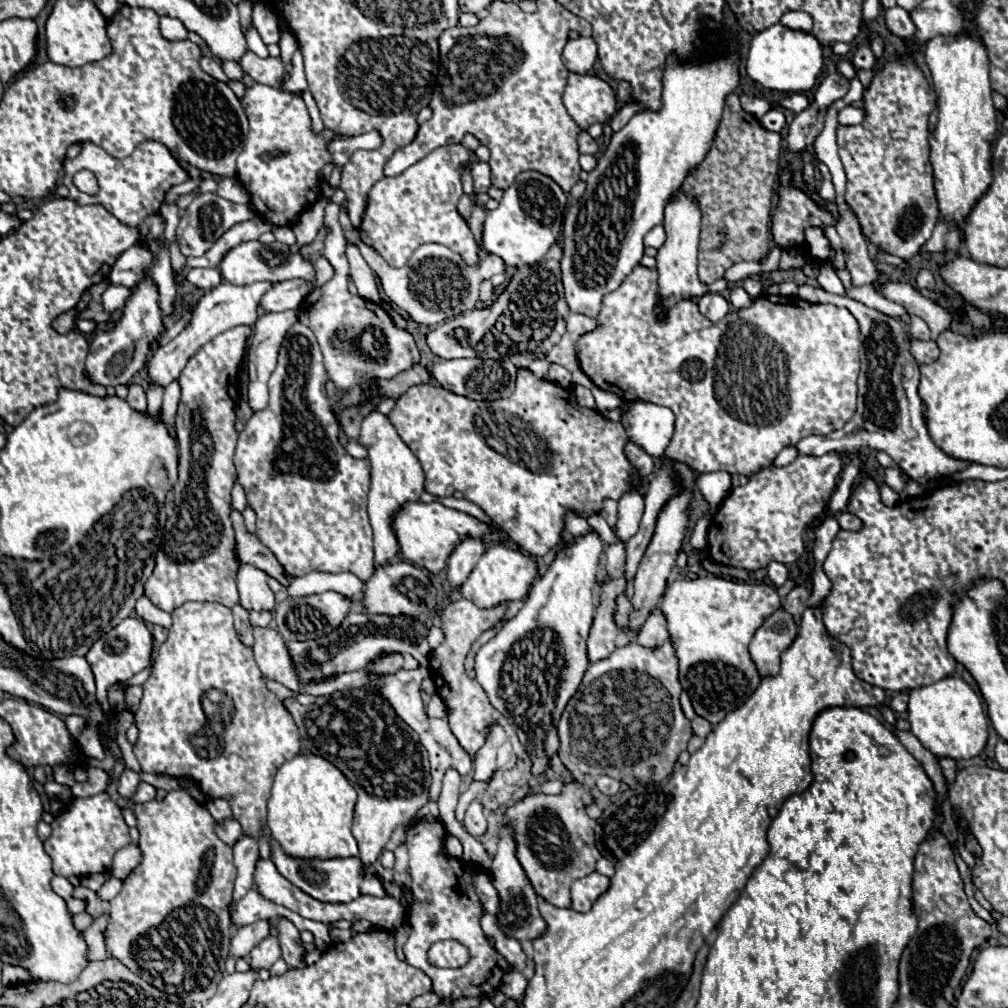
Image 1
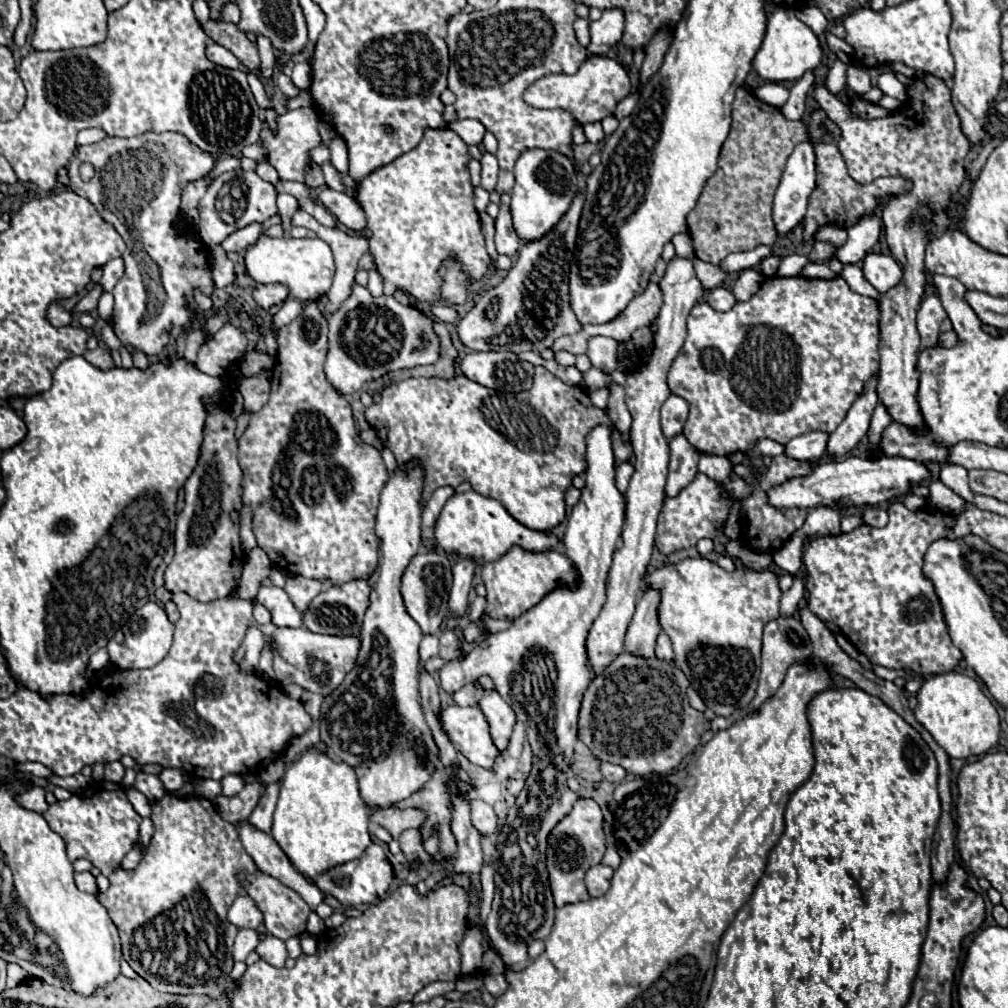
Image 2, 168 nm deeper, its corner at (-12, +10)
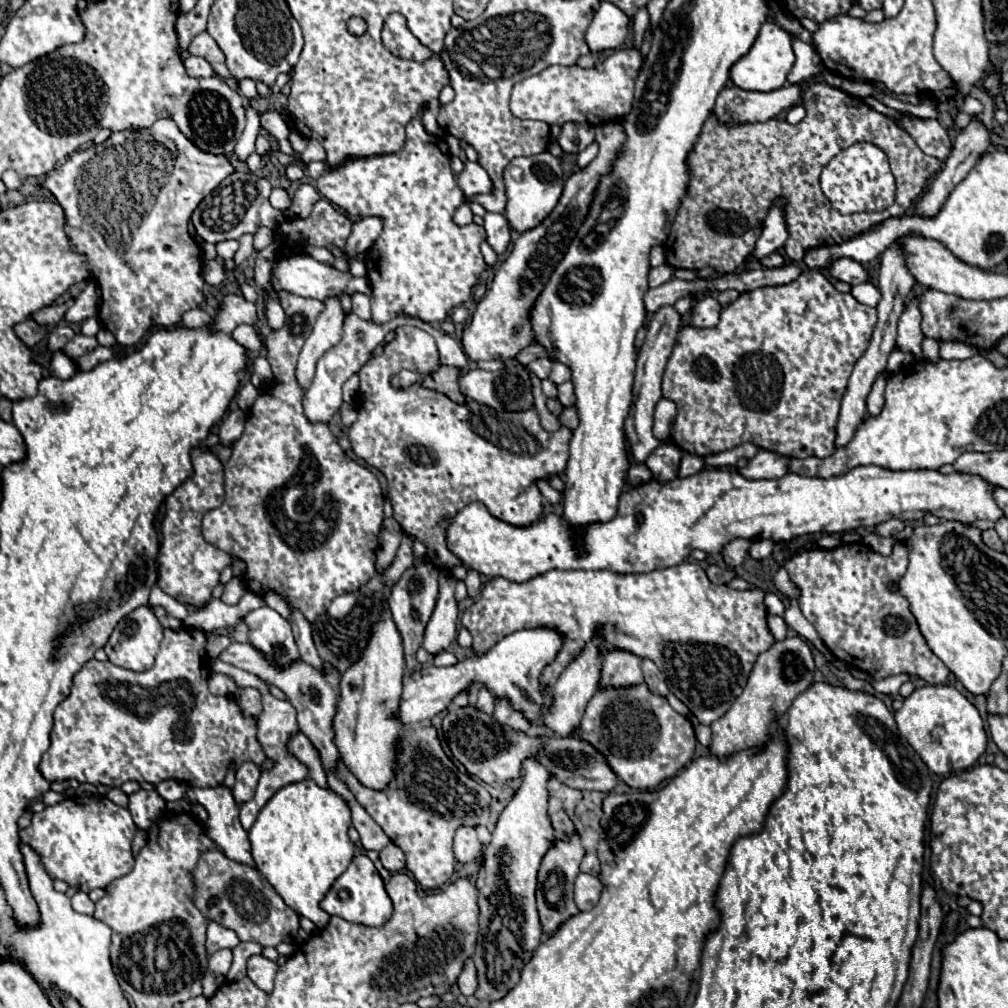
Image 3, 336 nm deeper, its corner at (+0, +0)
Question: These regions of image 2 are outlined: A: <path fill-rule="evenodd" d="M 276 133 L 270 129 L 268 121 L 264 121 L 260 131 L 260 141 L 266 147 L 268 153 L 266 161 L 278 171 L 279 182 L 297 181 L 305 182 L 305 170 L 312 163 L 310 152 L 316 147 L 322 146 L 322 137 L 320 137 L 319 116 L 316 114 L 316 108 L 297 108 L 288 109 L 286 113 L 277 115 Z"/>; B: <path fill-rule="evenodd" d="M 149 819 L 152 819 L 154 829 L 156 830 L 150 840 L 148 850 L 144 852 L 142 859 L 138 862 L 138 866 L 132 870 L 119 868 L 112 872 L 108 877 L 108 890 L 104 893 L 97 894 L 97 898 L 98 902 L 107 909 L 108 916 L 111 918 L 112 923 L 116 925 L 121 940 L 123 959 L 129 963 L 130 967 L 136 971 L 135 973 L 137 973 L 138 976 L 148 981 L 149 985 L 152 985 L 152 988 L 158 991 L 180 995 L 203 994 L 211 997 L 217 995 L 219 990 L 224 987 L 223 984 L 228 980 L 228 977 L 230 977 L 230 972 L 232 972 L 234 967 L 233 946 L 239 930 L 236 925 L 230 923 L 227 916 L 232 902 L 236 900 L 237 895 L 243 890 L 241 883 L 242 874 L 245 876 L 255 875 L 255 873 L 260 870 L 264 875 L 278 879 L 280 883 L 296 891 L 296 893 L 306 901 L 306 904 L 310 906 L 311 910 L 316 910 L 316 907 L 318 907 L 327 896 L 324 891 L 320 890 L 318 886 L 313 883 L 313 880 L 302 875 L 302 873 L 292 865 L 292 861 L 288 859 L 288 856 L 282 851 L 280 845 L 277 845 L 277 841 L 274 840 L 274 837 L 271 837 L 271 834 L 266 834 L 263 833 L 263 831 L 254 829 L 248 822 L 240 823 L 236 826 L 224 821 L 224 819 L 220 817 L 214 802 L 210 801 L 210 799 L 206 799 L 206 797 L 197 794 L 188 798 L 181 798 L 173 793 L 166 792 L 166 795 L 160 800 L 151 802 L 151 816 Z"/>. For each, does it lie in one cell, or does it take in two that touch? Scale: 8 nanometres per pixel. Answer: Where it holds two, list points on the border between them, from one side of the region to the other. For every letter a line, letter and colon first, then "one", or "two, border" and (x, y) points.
A: one
B: two, border (237, 826), (241, 845), (259, 869)

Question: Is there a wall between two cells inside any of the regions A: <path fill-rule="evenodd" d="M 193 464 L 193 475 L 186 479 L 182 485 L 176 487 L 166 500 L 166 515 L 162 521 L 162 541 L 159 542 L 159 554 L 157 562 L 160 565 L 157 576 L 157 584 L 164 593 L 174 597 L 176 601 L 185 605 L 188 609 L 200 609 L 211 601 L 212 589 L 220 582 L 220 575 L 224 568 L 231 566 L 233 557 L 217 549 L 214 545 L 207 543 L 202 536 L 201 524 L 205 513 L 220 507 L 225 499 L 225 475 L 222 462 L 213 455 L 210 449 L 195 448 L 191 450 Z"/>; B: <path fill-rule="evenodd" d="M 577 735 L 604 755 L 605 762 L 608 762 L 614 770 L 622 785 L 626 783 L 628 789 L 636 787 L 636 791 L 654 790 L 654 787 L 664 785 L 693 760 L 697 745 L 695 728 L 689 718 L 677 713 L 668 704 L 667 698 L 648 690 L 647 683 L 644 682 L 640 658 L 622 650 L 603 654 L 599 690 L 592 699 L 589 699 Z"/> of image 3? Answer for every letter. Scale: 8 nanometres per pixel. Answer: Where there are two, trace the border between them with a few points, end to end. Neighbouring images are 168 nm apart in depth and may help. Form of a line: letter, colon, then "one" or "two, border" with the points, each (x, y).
A: one
B: two, border (643, 682), (627, 687), (599, 688)

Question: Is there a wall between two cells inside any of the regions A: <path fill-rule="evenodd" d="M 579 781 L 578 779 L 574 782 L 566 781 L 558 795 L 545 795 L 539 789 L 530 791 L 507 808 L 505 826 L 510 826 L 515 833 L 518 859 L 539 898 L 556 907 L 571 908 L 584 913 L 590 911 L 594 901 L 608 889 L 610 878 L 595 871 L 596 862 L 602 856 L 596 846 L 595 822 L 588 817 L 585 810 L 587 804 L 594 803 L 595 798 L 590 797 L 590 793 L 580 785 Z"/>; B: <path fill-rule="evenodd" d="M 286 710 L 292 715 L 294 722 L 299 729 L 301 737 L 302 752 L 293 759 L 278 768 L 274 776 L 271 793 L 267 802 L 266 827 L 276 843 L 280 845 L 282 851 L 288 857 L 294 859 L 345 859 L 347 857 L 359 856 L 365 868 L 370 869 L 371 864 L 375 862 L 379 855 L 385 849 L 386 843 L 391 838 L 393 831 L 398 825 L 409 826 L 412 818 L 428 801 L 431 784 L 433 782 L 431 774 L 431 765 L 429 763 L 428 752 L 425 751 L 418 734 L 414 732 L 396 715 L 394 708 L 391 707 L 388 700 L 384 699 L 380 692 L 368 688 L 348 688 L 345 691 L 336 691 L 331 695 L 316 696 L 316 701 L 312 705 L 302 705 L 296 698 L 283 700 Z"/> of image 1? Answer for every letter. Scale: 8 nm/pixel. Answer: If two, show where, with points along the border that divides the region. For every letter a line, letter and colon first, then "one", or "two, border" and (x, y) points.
A: two, border (594, 871), (577, 878), (571, 884), (571, 907)
B: two, border (302, 751), (312, 752), (328, 760), (355, 791), (356, 800), (350, 829), (359, 855)

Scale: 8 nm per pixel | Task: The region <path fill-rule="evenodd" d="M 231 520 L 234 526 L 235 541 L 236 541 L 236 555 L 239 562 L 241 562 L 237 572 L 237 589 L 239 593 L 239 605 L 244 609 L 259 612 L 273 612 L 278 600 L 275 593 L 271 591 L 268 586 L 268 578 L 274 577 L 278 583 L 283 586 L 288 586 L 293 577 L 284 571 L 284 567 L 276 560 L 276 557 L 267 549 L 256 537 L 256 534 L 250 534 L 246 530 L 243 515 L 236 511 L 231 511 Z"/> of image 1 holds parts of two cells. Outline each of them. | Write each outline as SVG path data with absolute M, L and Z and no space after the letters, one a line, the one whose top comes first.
M231 511L231 520L234 526L236 555L241 564L252 565L260 571L264 571L269 577L274 577L278 583L288 586L293 577L284 571L284 567L276 560L276 557L267 549L256 537L246 530L243 515L236 511Z
M240 564L237 572L239 605L244 609L273 612L278 600L268 586L269 575L248 564Z

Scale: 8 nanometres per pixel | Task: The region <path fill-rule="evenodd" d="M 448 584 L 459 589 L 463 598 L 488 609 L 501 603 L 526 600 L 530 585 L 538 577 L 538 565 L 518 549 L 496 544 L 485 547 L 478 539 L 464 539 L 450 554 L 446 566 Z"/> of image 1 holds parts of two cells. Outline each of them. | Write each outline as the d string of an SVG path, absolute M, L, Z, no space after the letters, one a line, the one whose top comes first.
M471 538L464 539L454 548L446 566L447 583L450 584L450 587L458 589L464 584L485 551L486 547L482 541Z
M496 544L486 547L476 567L458 589L463 598L472 601L480 609L488 609L505 602L526 600L530 585L537 577L538 565L534 559L526 557L518 549L514 551L510 547Z

